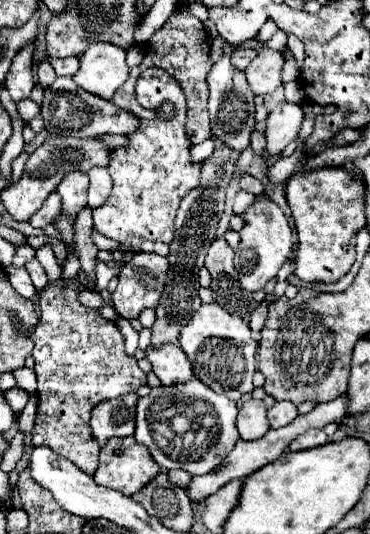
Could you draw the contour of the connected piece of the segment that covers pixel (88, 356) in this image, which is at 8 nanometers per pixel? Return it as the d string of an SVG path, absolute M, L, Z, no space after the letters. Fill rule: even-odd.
M63 278L49 282L39 292L41 320L31 330L39 398L33 444L49 446L59 456L77 464L81 472L93 475L99 456L99 444L89 426L93 406L135 392L145 384L145 374L139 370L137 360L125 354L125 338L117 324L105 320L99 310L79 304L77 294L79 284L75 280L65 282Z

